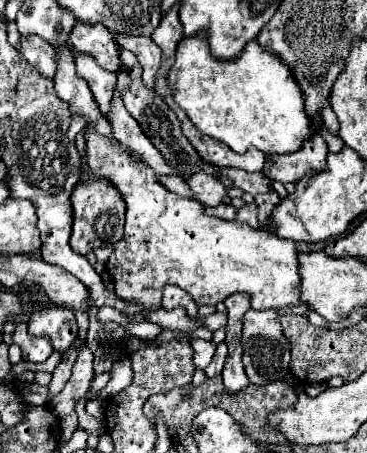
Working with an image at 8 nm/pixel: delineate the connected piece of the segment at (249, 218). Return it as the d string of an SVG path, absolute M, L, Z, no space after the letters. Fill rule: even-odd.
M251 202L251 204L245 204L239 212L237 212L237 216L235 216L235 220L237 222L245 222L245 224L249 224L251 228L259 228L261 224L259 224L259 220L257 220L257 204L255 202Z

